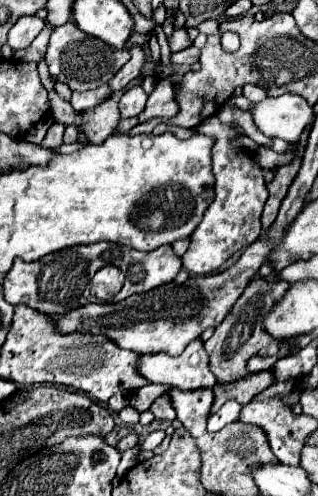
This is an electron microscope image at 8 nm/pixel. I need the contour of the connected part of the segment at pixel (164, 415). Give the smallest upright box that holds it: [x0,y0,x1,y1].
[149,393,176,422]

